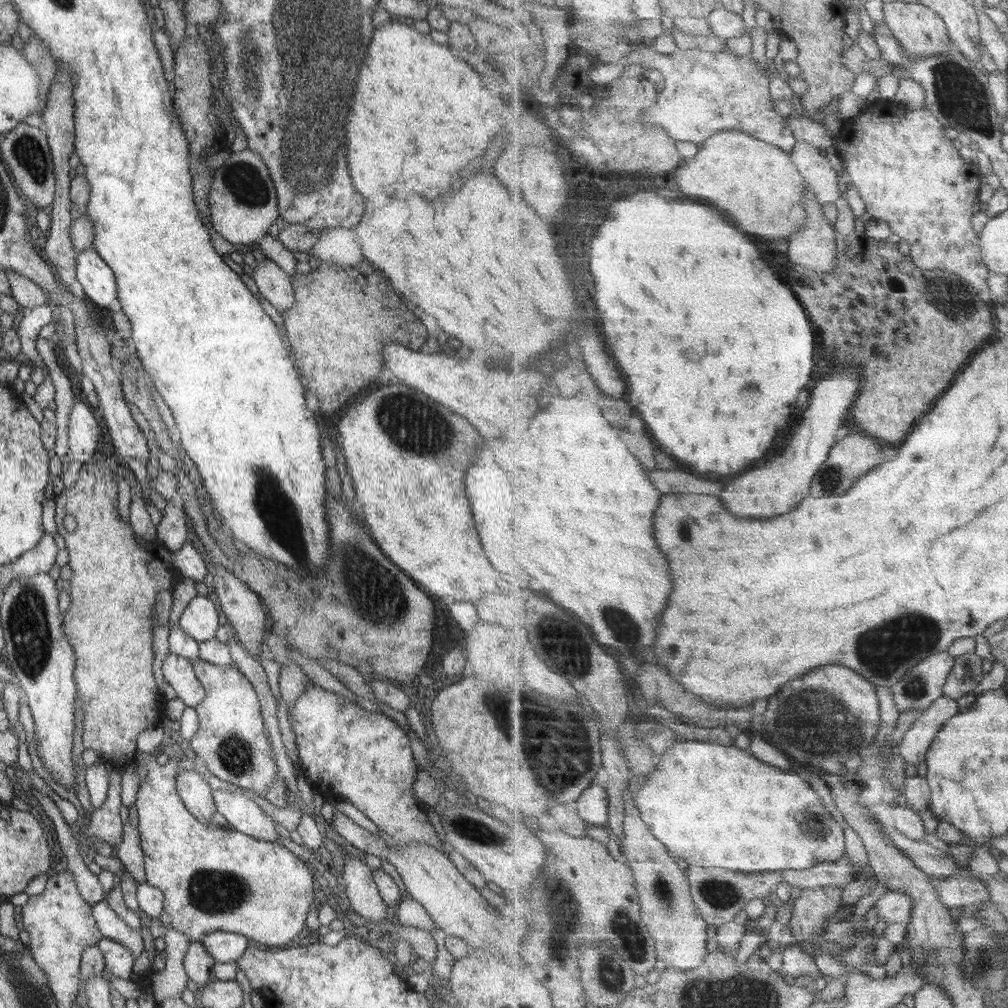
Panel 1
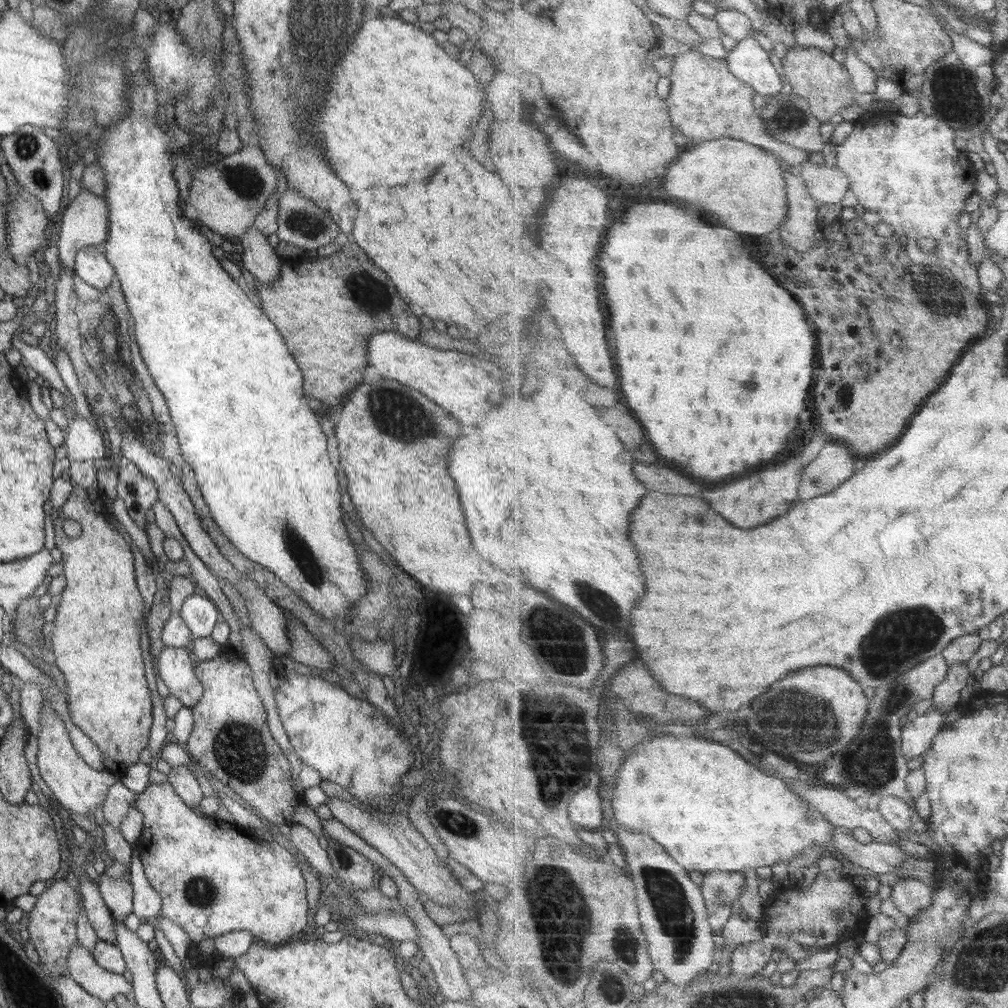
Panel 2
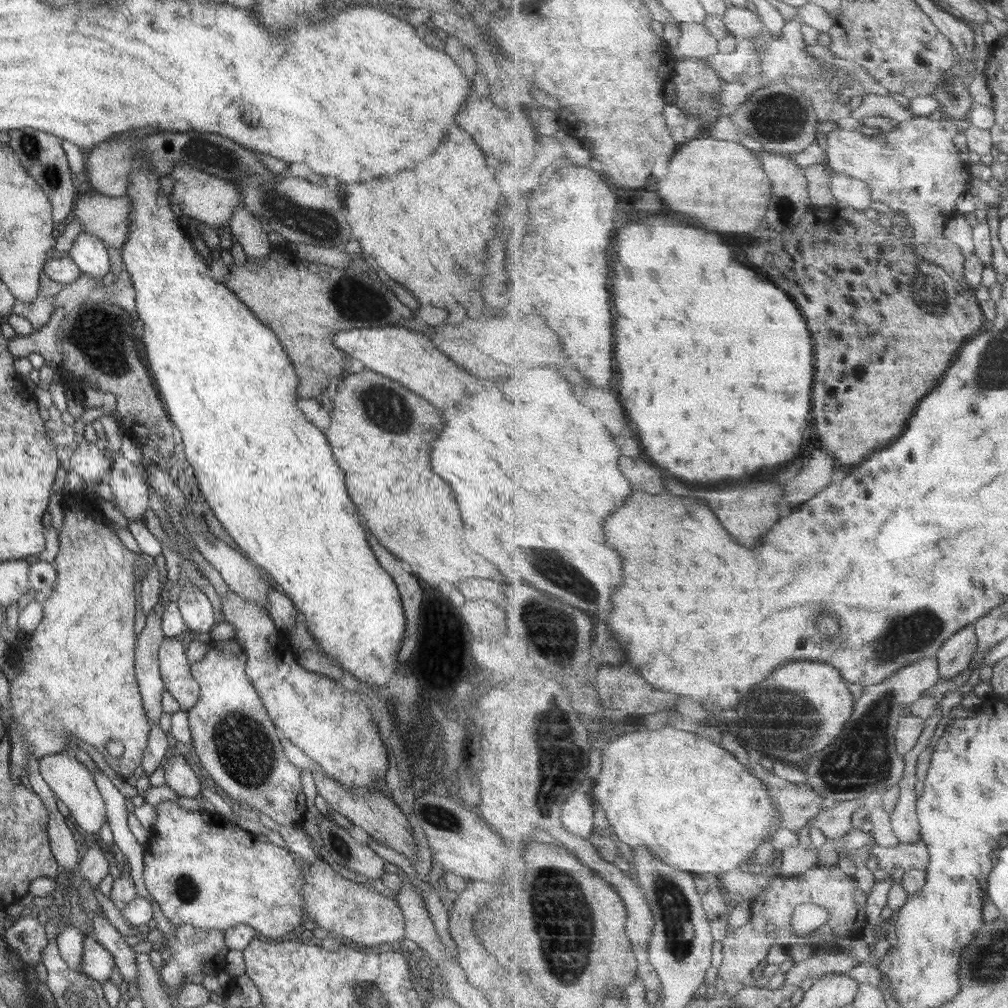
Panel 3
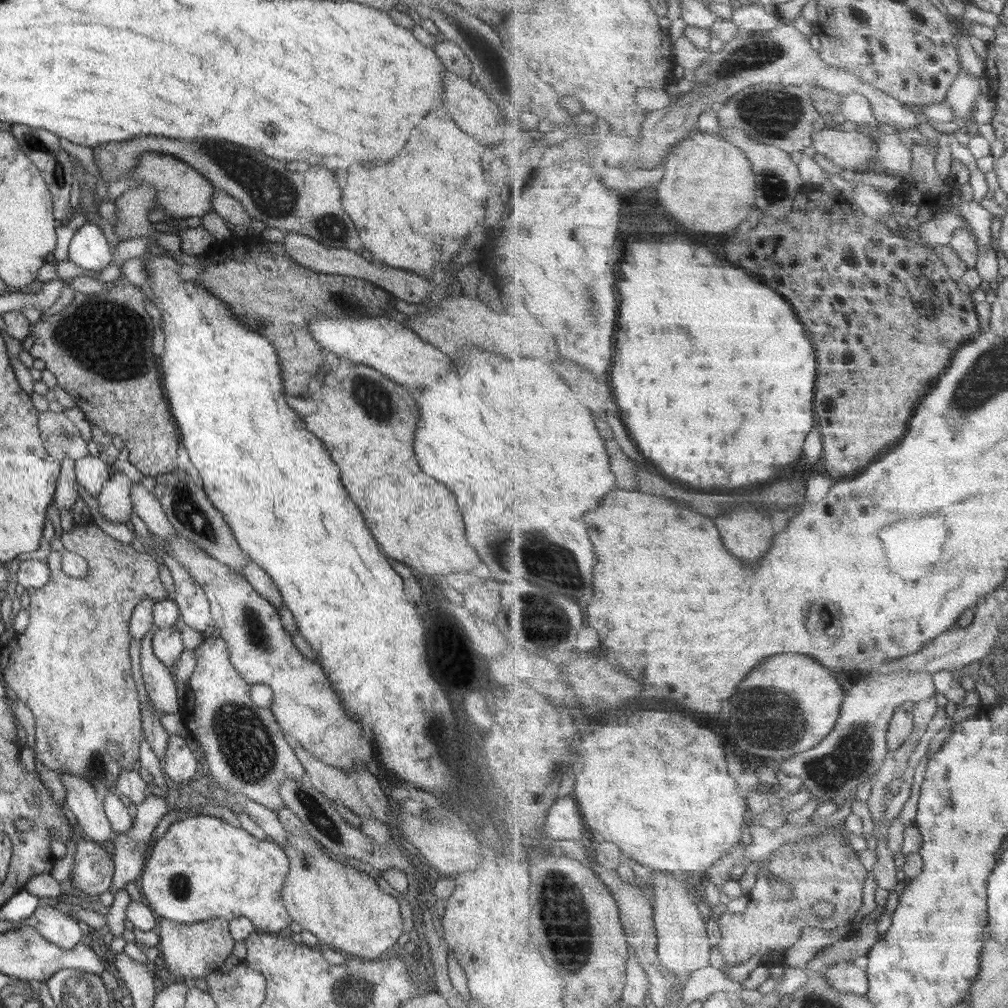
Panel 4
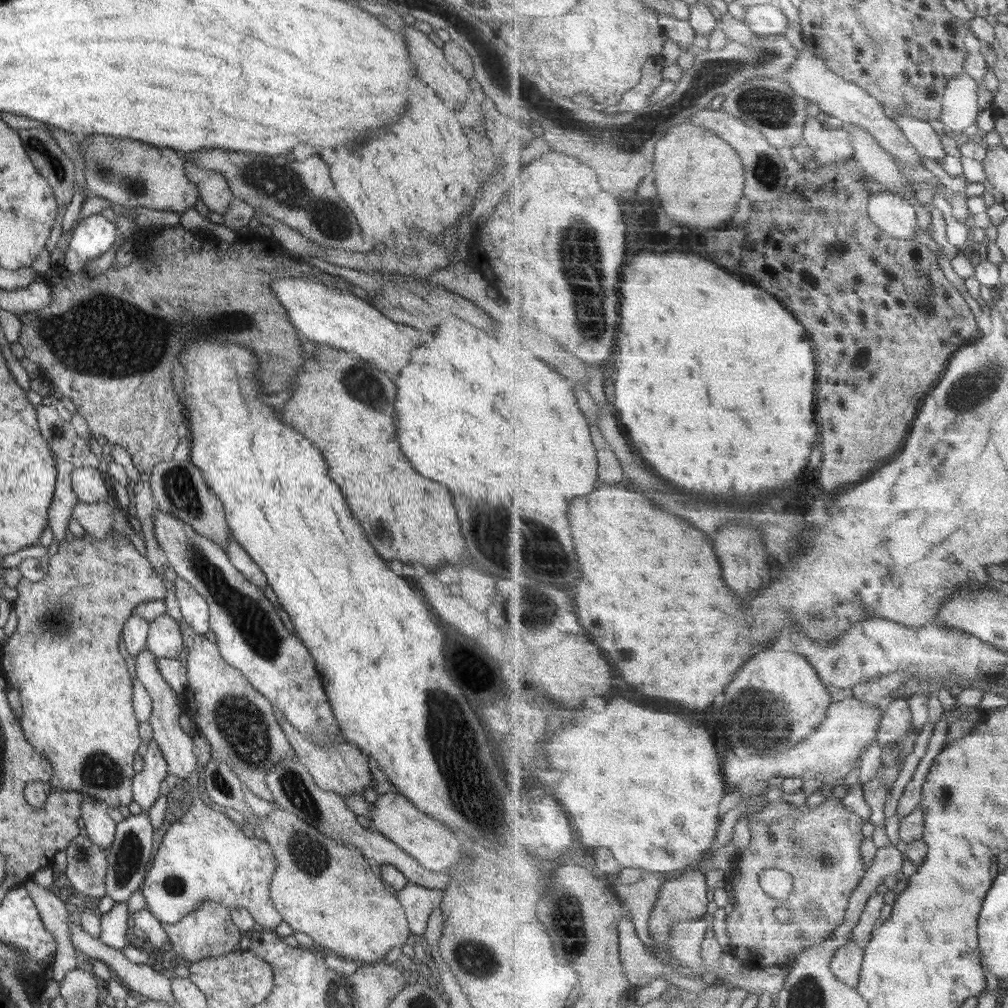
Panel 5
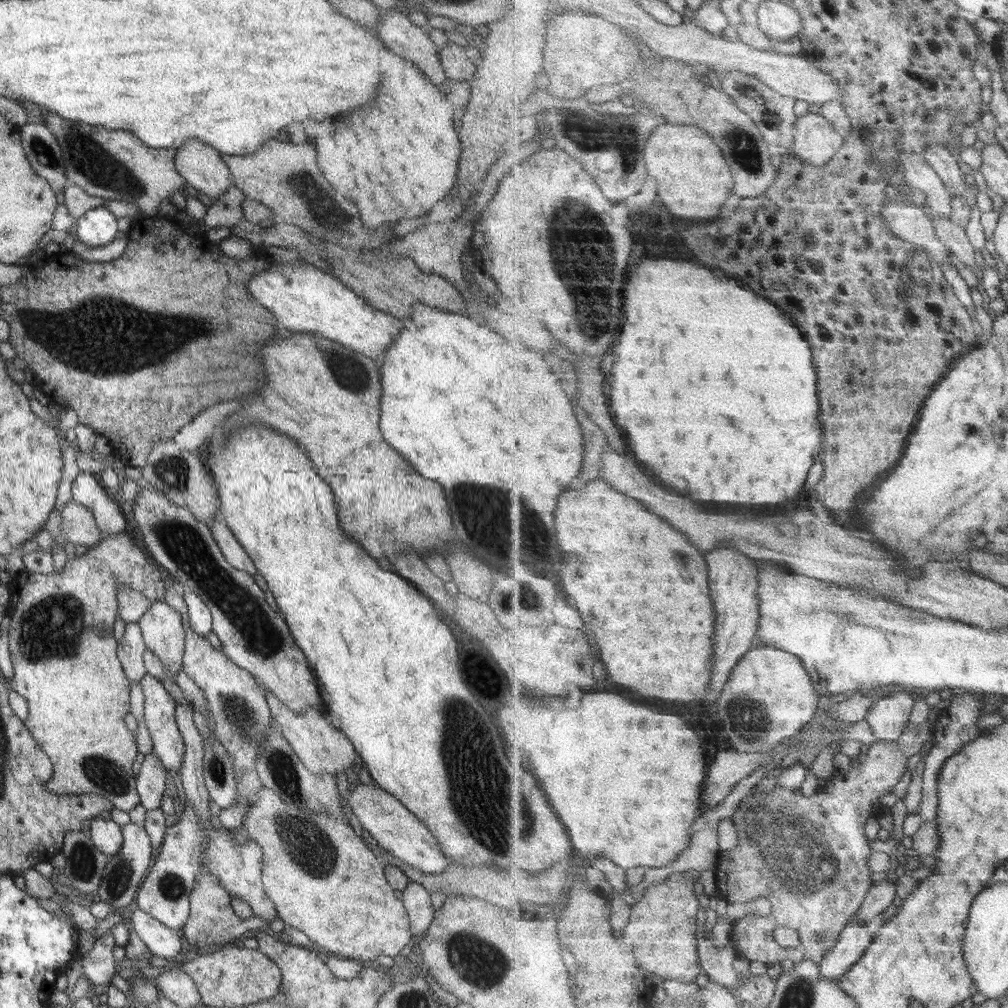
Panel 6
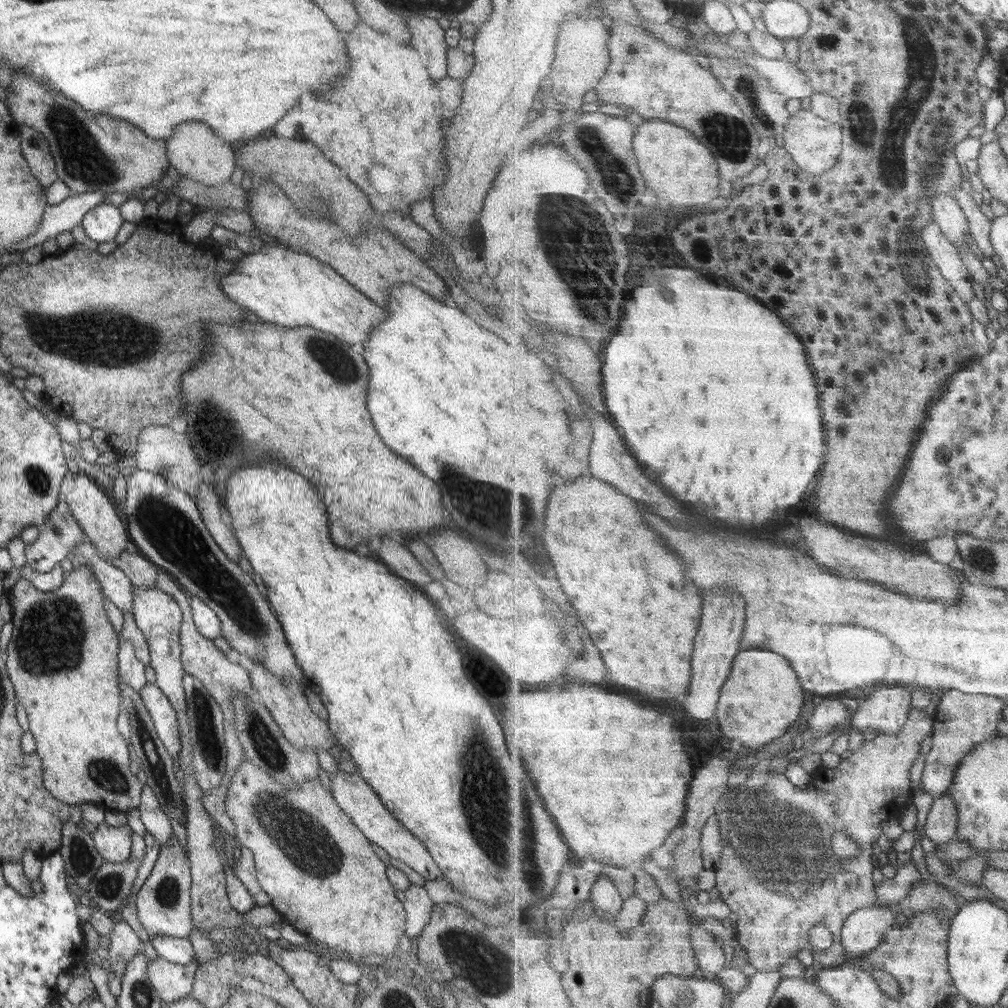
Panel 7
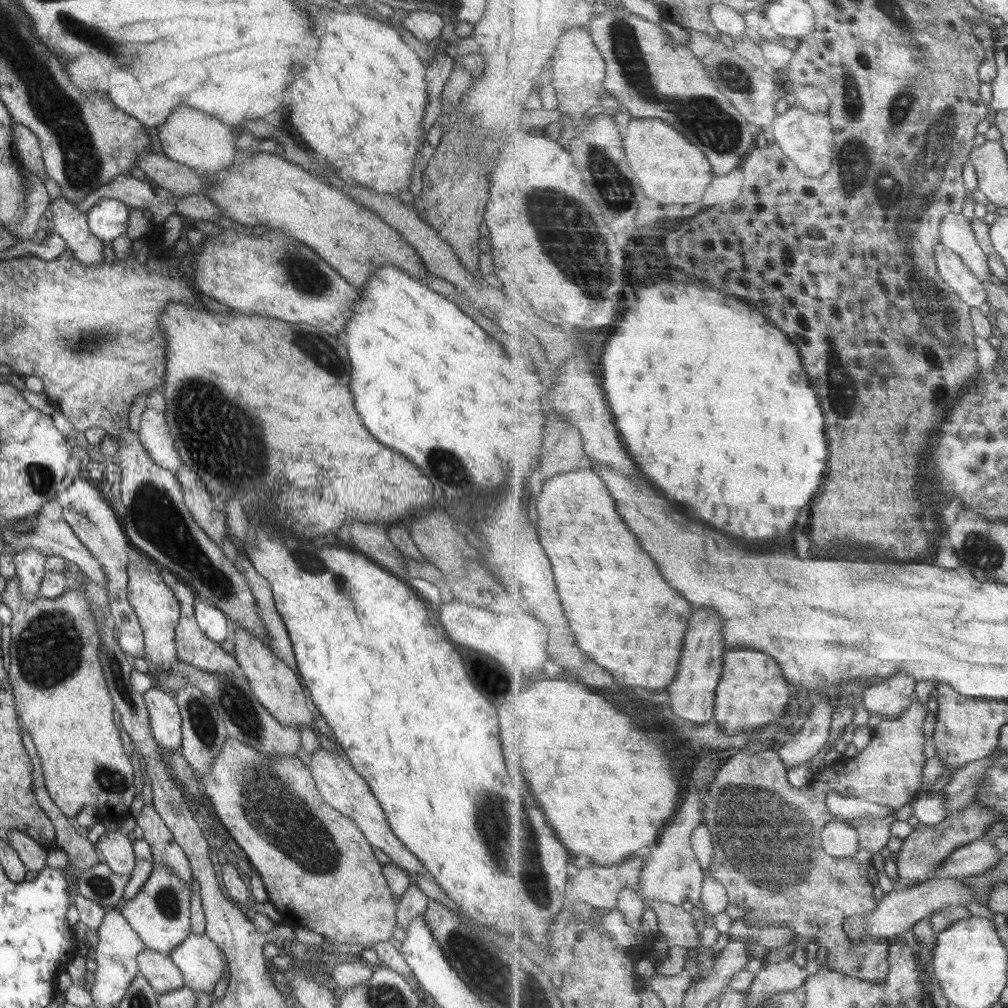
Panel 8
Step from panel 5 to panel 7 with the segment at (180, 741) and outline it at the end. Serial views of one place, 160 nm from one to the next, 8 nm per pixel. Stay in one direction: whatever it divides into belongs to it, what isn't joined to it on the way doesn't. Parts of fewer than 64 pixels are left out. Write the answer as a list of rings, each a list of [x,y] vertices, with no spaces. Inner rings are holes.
[[[146,682],[137,693],[153,722],[158,739],[162,742],[167,754],[175,758],[180,752],[181,745],[178,737],[179,725],[177,725],[173,707],[155,684]]]

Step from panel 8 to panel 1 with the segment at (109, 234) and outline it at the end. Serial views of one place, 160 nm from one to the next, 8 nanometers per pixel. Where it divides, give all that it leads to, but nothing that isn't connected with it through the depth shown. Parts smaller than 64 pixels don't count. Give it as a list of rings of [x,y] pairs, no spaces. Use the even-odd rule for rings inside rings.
[[[93,249],[77,253],[75,280],[93,306],[107,307],[116,298],[112,270]]]

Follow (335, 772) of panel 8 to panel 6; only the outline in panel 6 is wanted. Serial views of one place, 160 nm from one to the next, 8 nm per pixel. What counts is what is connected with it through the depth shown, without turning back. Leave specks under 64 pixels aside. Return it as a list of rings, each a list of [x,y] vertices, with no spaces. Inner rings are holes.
[[[363,783],[353,787],[350,785],[349,790],[348,808],[379,847],[419,873],[435,875],[449,866],[448,858],[441,852],[429,829],[393,795],[379,786],[370,787]]]

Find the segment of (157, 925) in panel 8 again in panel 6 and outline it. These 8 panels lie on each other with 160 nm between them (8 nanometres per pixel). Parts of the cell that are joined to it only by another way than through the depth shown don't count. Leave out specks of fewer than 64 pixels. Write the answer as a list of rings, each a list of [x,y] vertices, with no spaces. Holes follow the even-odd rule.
[[[185,804],[179,819],[167,825],[160,844],[159,856],[155,858],[151,871],[146,873],[136,891],[137,908],[150,914],[167,928],[180,930],[186,921],[189,903],[188,896],[198,872],[208,870],[227,894],[243,899],[250,906],[252,913],[269,923],[275,918],[276,910],[270,898],[267,898],[261,882],[261,847],[251,840],[244,845],[235,842],[233,832],[215,830],[212,825],[205,825],[198,821],[191,805]]]

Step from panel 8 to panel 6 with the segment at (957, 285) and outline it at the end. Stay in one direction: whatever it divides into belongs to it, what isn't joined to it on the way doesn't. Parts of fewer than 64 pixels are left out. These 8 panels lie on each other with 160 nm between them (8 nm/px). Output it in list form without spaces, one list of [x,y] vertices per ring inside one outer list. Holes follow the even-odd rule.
[[[889,201],[884,204],[882,216],[891,232],[897,234],[899,241],[925,247],[938,263],[951,262],[948,246],[941,244],[931,217],[921,207]]]

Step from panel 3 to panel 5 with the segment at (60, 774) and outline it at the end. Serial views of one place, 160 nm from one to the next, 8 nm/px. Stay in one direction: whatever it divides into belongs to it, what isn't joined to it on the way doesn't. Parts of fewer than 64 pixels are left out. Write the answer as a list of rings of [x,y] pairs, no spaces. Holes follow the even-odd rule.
[[[80,796],[79,798],[82,799],[80,804],[80,817],[83,819],[83,828],[86,830],[86,837],[94,845],[106,850],[112,843],[116,822],[113,822],[111,817],[106,813],[106,807],[101,800],[92,801],[91,799],[85,799],[85,797],[89,796]]]

